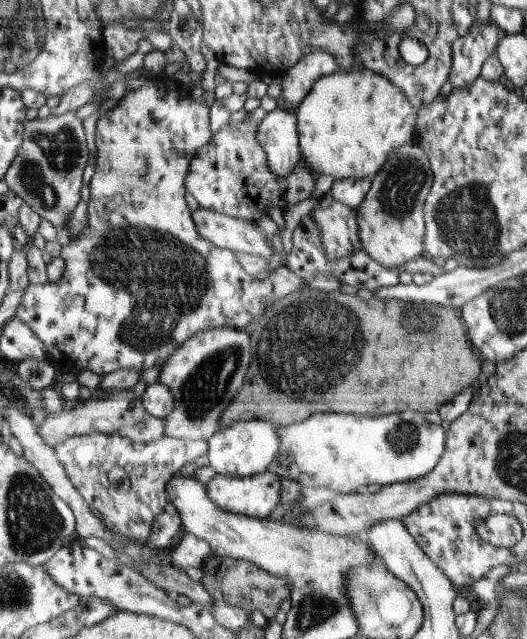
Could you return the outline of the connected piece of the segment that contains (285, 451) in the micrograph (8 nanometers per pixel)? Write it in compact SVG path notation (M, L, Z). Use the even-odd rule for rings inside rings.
M403 411L385 417L317 413L311 419L279 425L281 445L269 471L303 481L303 475L335 491L355 493L367 485L388 486L415 481L438 466L446 450L446 432L429 423L422 412Z

